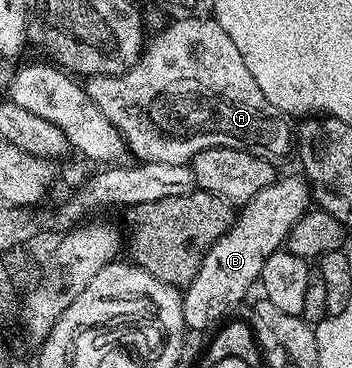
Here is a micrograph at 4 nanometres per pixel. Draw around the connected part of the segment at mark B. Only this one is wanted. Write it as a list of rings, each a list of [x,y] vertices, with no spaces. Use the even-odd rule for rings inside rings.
[[[278,177],[263,192],[255,192],[255,196],[249,202],[240,207],[239,213],[234,217],[233,227],[205,253],[201,267],[196,276],[184,287],[181,307],[183,308],[183,320],[190,331],[205,330],[212,322],[220,323],[226,317],[225,313],[236,302],[245,298],[245,293],[260,279],[263,264],[267,264],[267,256],[277,253],[285,245],[285,239],[289,237],[291,228],[305,215],[305,211],[311,206],[311,191],[309,183],[304,177],[281,178]]]

